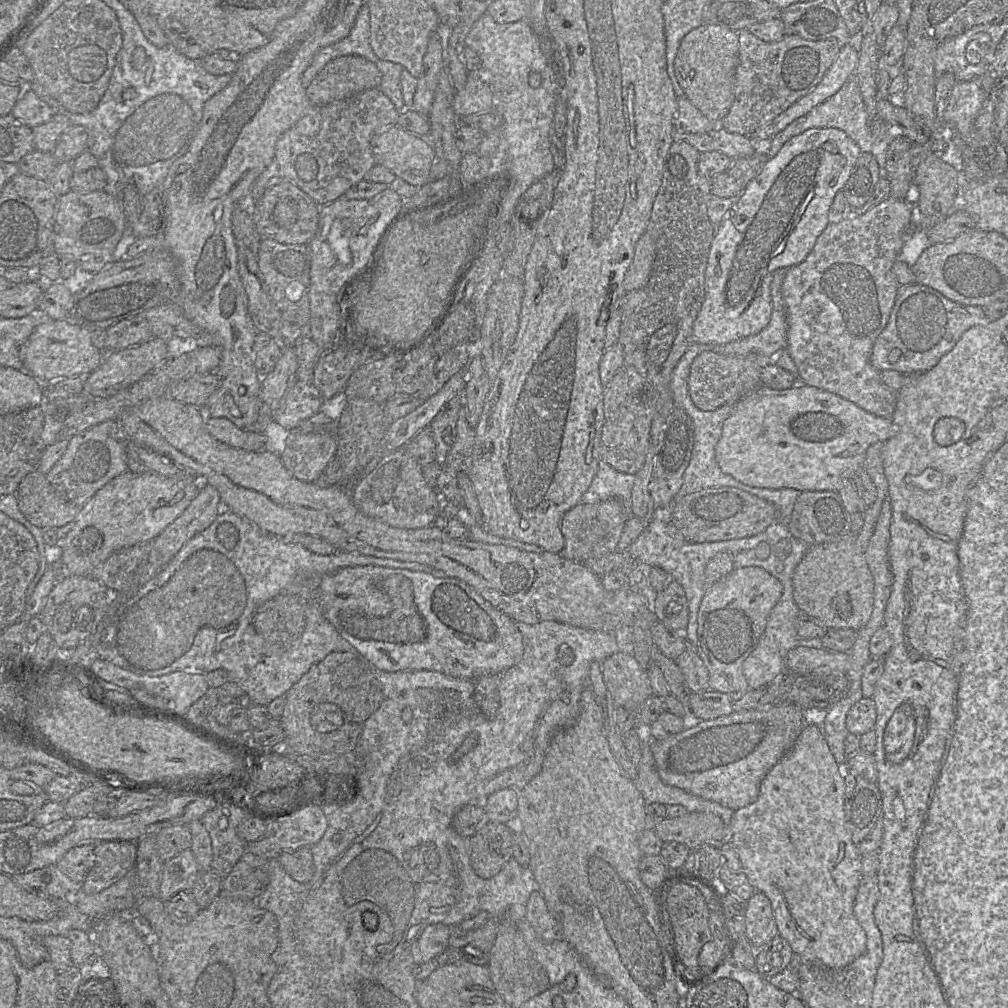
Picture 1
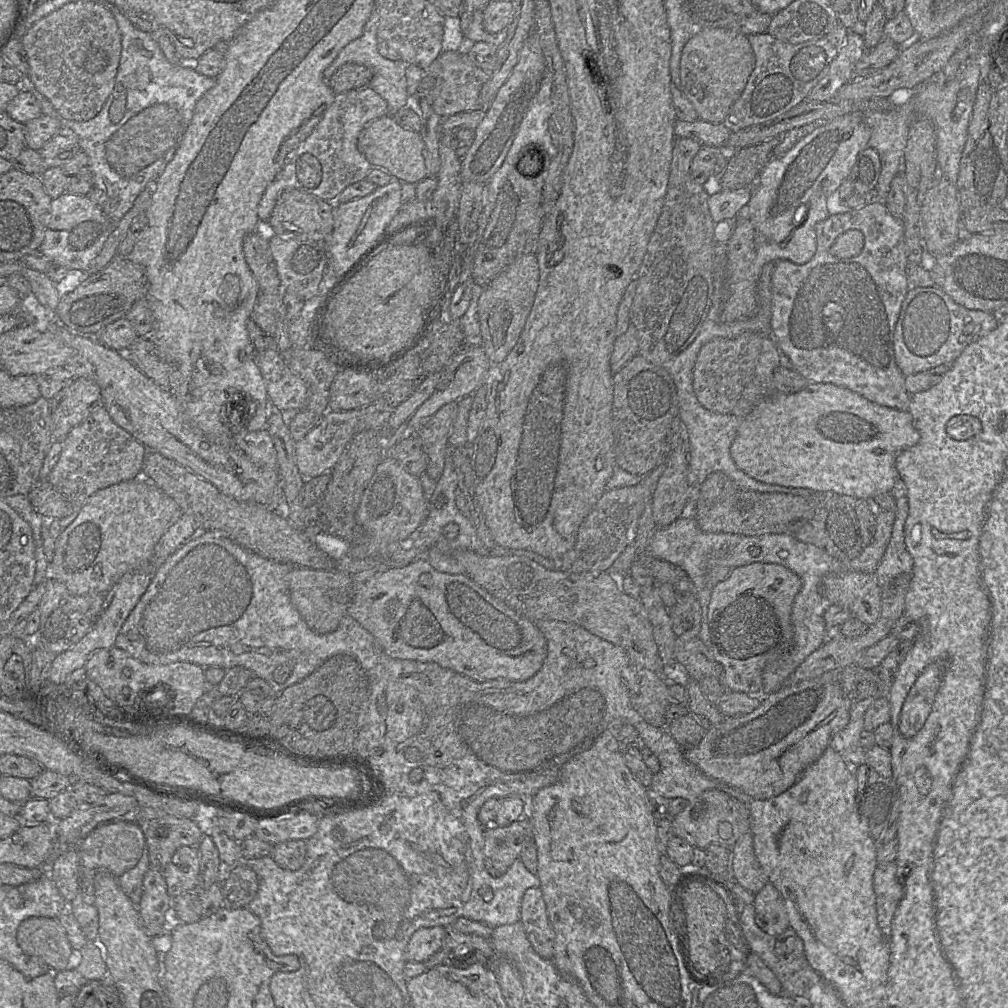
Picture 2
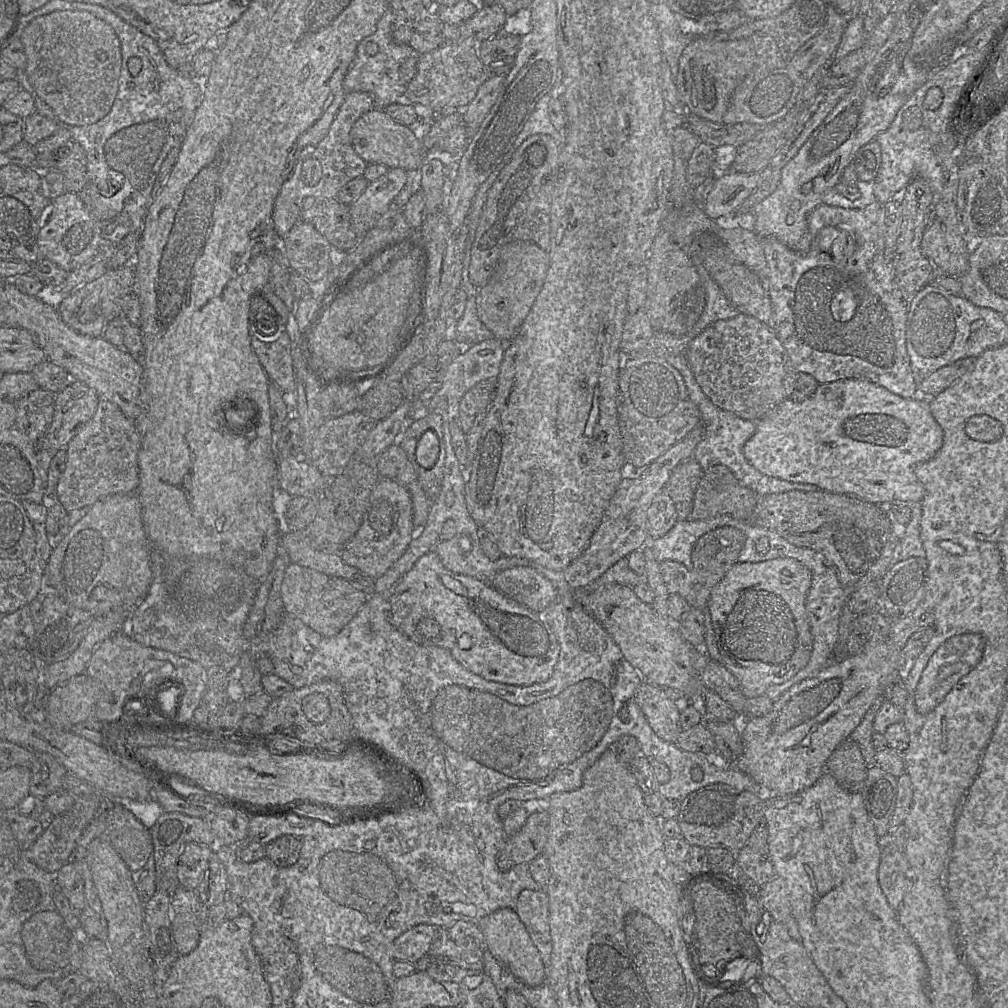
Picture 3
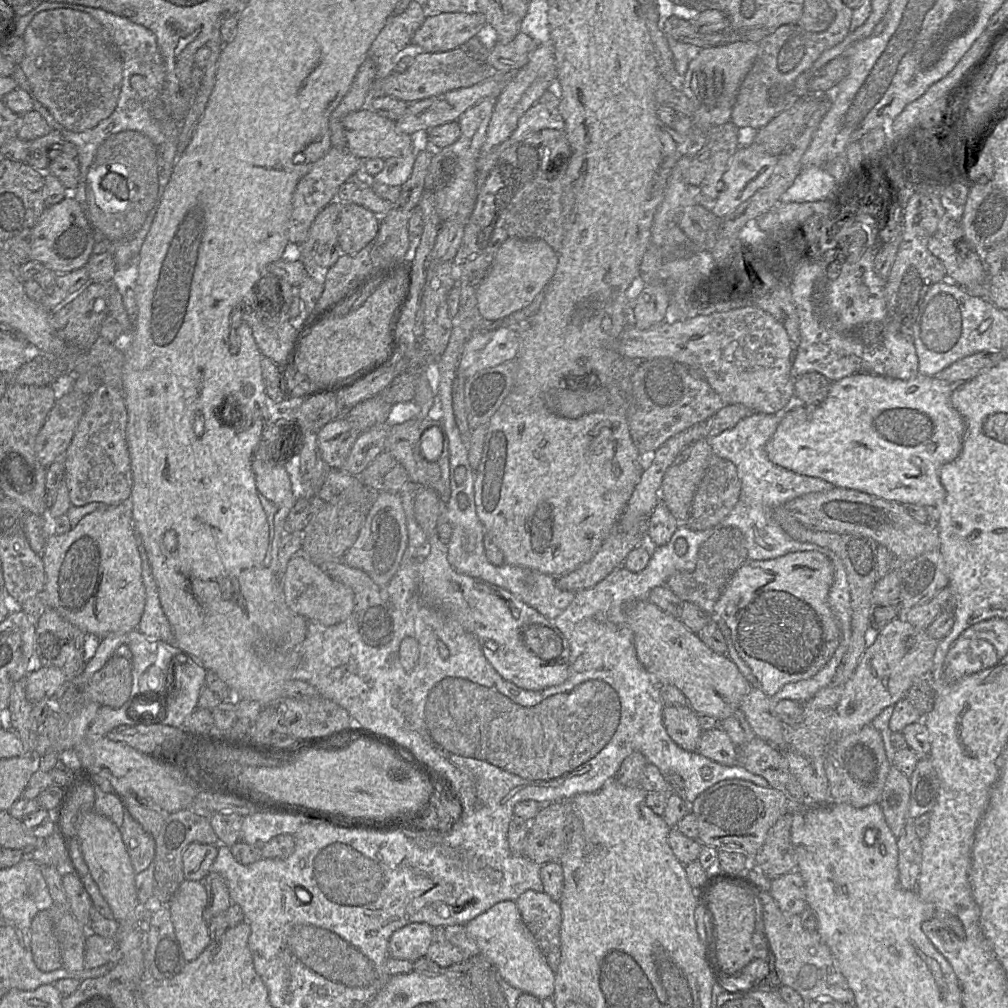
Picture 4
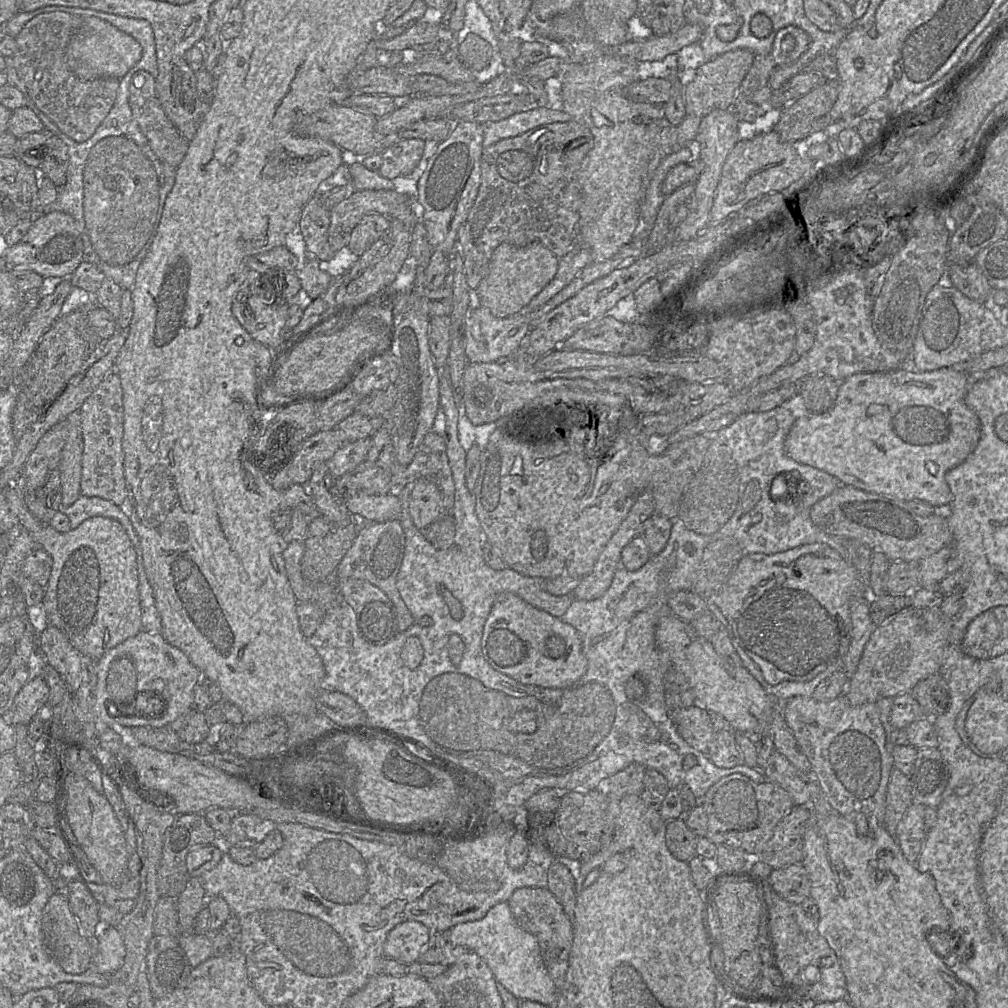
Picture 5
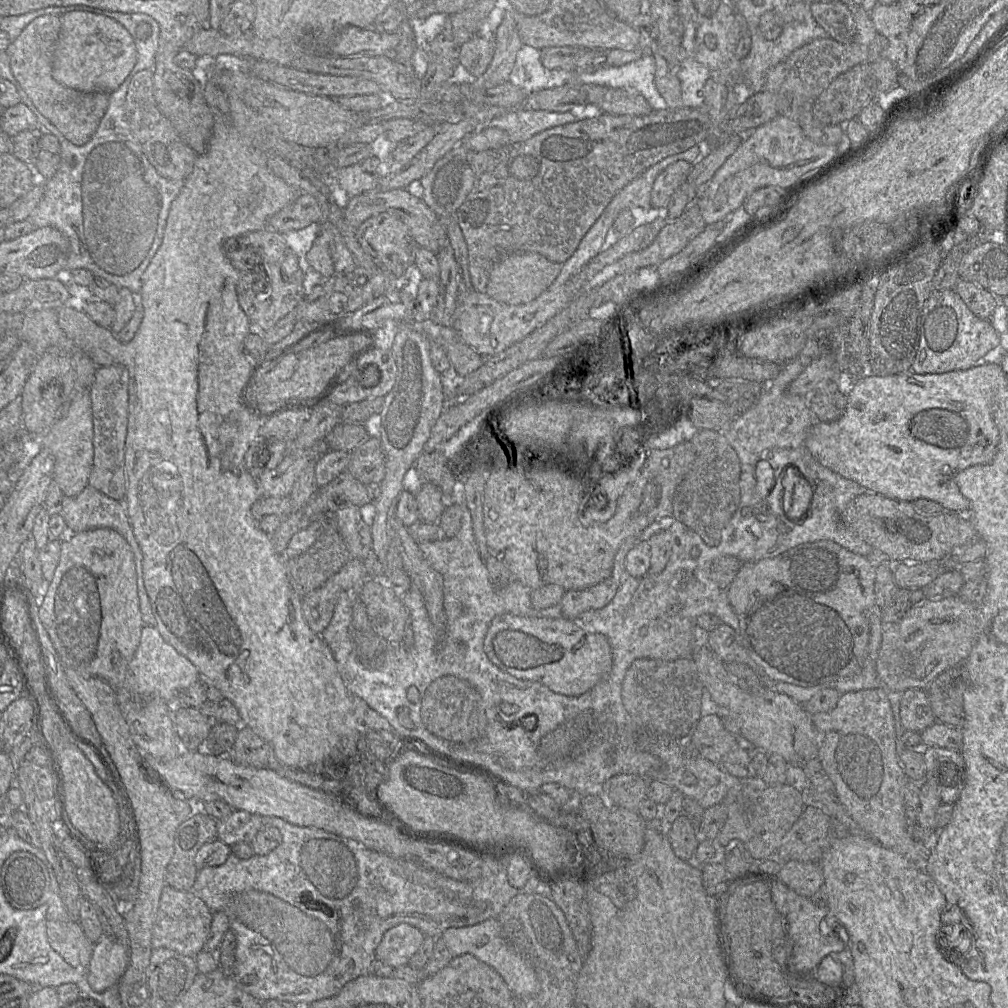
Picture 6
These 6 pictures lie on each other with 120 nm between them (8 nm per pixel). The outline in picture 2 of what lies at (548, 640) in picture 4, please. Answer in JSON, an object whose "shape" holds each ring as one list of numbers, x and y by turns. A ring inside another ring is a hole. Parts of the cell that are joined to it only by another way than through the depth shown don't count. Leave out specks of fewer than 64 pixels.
{"shape":[[418,558,407,566,388,569,358,584,347,615,370,632,388,656,434,662,476,681,497,678,528,680,540,670,547,655,546,639,534,621,508,607,468,575,436,571,427,558]]}

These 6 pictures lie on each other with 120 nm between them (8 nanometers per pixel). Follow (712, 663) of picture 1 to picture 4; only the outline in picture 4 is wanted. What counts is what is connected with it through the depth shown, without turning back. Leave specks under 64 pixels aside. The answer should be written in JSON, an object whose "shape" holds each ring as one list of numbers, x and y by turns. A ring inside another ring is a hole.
{"shape":[[817,551,789,553,779,558,746,562,734,573,716,601,712,620,721,619,729,628,735,649,769,697,784,685,816,675,840,644,840,629,828,604,834,581,831,560]]}

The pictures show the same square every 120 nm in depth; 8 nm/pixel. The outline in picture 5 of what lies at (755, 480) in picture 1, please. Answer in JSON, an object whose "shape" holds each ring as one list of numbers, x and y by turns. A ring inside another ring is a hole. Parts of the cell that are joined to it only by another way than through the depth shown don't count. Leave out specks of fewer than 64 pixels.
{"shape":[[909,362,894,371,854,374,844,381,839,382,837,399,831,409,825,413,807,413,796,418,785,439,785,452,798,463,812,466,836,477,842,485,853,486,867,492,900,501,922,500,934,506,936,509,949,508,953,500,953,495,945,480,945,475,950,469,960,465,967,459,976,448,981,435,979,418,965,403,965,397,971,383,980,377,982,376,969,375,963,370,954,368,941,368,934,371,918,372,911,369]]}

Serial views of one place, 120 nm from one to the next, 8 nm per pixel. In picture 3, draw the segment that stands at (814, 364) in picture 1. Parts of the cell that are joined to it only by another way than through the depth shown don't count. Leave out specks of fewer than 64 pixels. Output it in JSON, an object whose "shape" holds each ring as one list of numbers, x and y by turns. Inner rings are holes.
{"shape":[[875,200,871,204,863,208,845,209,841,207,821,204,817,206,808,217,808,227,811,234,810,251,801,255,790,249,784,243,775,237,763,238,763,251,769,267,768,293,772,301,775,321,775,333,786,352,788,353,792,369,810,374,819,384,826,384,842,379,862,379,870,381,878,386,884,387,890,392,903,398,923,399,920,393,917,393,918,383,915,381,910,365,910,358,906,348,906,321,908,312,908,295,905,295,896,282,896,275,893,264,893,256,885,255,885,242,883,237,883,204],[825,227,834,227,839,231,839,237,836,241,840,243,840,247,848,247,847,233,852,236,856,242,855,252,848,259,841,259,835,262,830,253,823,253,818,247,818,233]]}

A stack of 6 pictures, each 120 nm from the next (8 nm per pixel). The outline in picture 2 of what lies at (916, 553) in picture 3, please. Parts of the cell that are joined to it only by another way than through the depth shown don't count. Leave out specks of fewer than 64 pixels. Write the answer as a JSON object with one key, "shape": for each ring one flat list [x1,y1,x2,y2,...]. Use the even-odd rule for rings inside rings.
{"shape":[[895,493,895,499,896,511,891,538,879,565,874,571,880,589,897,575,912,572,914,564,913,557,905,544,904,526,909,511,908,500,903,493]]}

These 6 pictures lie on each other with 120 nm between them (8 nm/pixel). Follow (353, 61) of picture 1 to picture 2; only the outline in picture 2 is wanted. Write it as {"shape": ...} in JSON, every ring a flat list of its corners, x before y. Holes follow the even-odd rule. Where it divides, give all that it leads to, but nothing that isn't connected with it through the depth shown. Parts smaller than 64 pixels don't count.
{"shape":[[348,62,341,65,326,83,335,95,354,89,368,87,373,72,365,65]]}

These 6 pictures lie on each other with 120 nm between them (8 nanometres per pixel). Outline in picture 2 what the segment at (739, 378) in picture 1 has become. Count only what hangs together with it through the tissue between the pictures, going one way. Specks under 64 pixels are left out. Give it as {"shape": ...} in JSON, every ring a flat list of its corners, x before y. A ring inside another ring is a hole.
{"shape":[[747,332,733,339,714,339,704,344,693,370,693,390,700,404,713,412,746,417,762,400,776,392,773,372,780,365,780,352,772,336]]}

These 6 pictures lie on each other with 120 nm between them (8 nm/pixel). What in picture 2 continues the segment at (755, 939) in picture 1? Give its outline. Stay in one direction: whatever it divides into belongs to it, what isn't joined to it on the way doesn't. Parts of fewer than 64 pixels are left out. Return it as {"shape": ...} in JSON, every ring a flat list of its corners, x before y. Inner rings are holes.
{"shape":[[771,883,755,894,753,906,756,924,764,933,777,937,789,927,783,899]]}

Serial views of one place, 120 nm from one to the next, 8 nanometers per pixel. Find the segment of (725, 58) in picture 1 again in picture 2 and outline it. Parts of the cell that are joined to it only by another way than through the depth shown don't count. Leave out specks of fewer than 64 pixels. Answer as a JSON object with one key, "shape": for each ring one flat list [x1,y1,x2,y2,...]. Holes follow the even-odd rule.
{"shape":[[702,28,683,47,680,58,681,90,695,108,699,119,720,124,743,92,754,66,754,52,746,35,731,29]]}

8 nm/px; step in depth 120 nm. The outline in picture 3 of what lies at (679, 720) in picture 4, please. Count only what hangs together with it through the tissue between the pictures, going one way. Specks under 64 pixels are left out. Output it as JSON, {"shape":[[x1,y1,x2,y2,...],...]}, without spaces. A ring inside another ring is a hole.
{"shape":[[646,681,637,689,636,702,655,734,677,744,683,731,679,723,681,704,668,698,660,687]]}

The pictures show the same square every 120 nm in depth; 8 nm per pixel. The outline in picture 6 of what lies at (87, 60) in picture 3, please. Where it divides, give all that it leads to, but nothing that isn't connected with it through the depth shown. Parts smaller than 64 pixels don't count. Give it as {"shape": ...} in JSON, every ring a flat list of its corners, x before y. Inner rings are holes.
{"shape":[[39,16,33,19,15,40,11,41,6,52,15,79,33,105,57,127,66,139,81,146,90,140,98,128,108,107,109,94,78,91,60,84,53,78,53,55,60,29,60,16]]}

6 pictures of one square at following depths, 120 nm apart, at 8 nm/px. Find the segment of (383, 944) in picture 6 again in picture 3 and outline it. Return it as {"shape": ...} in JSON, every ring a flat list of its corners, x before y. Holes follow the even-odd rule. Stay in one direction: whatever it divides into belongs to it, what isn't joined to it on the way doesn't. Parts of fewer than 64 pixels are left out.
{"shape":[[416,925,395,939,392,957,396,960,416,963,425,956,432,944,435,930,440,926]]}

